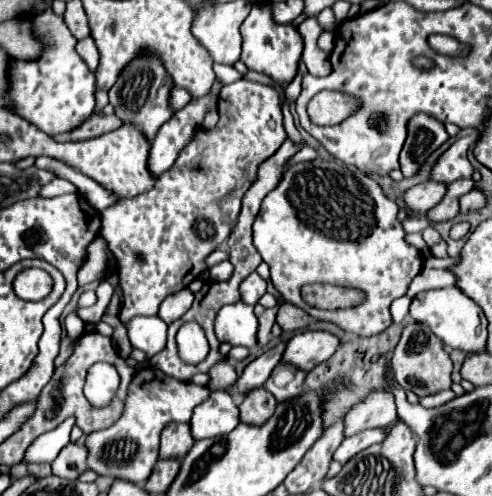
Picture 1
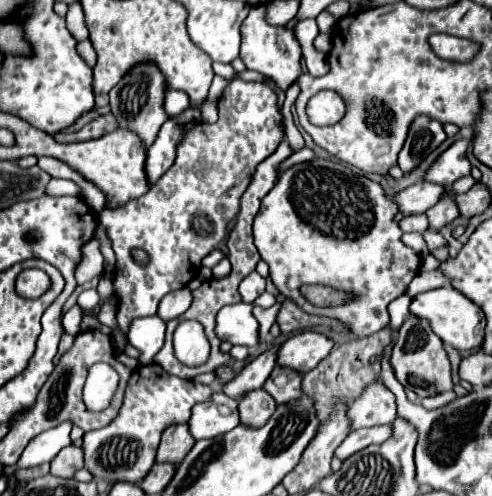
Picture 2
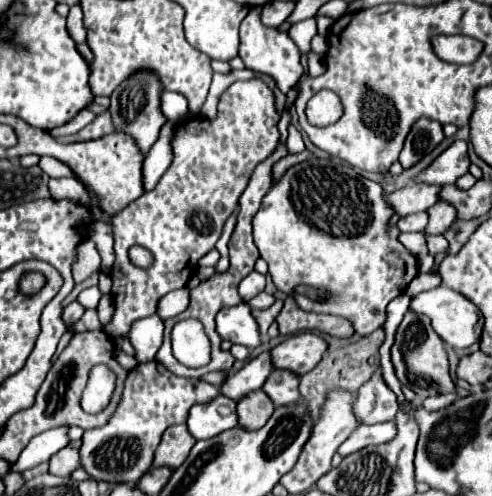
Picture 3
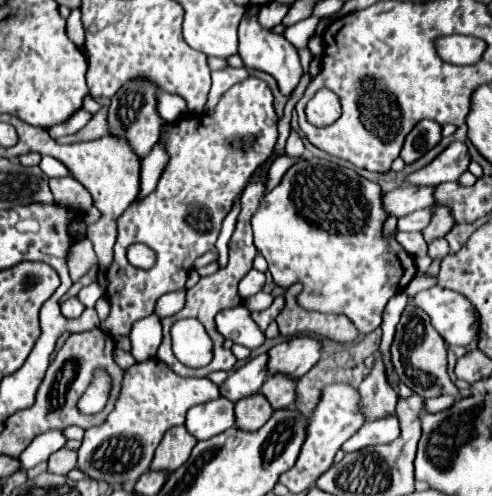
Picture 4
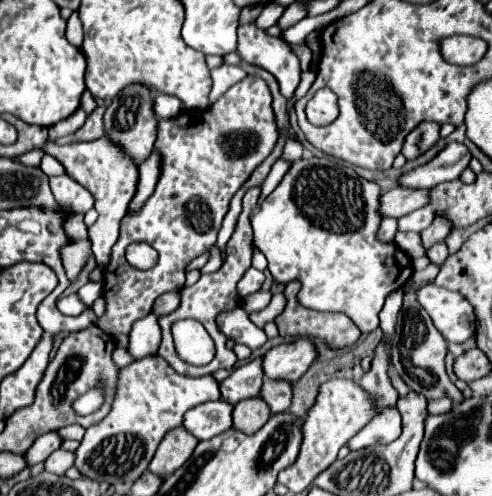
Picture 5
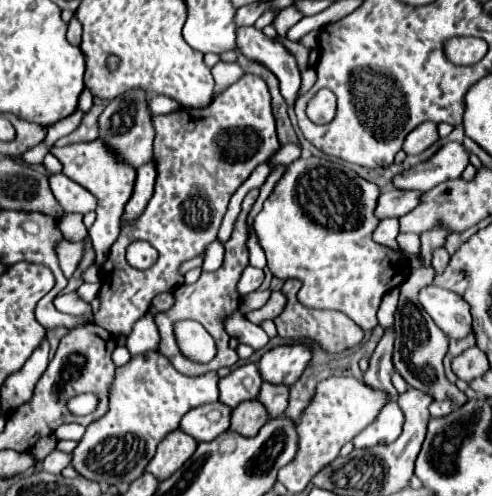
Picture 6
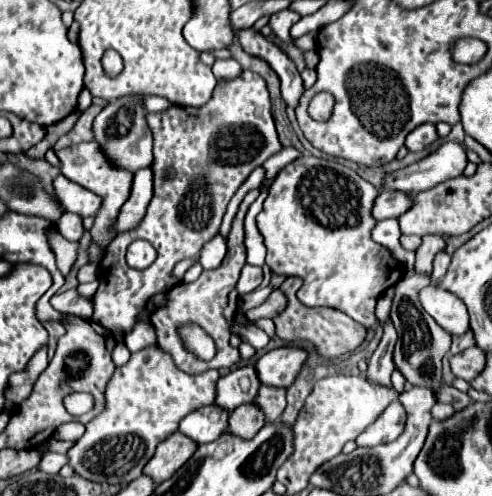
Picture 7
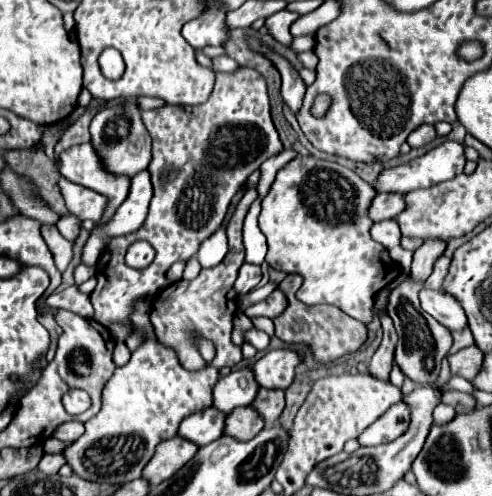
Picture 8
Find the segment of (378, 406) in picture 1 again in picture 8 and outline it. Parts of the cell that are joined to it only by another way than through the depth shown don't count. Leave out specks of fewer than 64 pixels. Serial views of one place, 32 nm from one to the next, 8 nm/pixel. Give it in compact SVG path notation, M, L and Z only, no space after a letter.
M378 312L378 318L382 322L382 330L384 330L384 338L382 344L378 346L376 354L370 360L370 372L374 376L384 376L388 378L392 364L394 364L394 346L396 346L396 330L394 324L390 320L390 316L386 312Z

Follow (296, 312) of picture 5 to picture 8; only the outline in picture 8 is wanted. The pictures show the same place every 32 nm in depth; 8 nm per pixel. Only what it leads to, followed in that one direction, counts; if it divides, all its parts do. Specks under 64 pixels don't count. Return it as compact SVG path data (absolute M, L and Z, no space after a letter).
M286 274L286 278L278 286L288 300L288 308L278 318L274 318L276 336L286 344L306 344L314 360L322 364L330 364L346 354L358 352L360 346L366 342L366 326L360 320L354 320L352 316L344 314L336 306L328 306L328 304L306 306L296 298L296 290L300 288L300 284L302 284L300 274Z

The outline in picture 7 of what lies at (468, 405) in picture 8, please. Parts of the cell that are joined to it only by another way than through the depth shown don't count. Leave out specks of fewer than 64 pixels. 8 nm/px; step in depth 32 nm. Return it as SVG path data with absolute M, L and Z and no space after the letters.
M408 272L396 284L396 292L394 292L394 300L392 300L392 310L390 310L390 318L392 318L394 328L398 332L398 342L396 342L396 350L394 350L394 364L404 374L404 378L408 382L412 382L414 386L432 388L438 394L438 402L452 404L454 410L460 412L460 410L464 410L464 408L468 408L472 404L472 398L468 394L464 394L464 392L458 392L452 386L440 384L442 358L450 350L452 336L448 332L444 332L444 328L440 328L436 324L436 320L432 320L432 316L428 316L428 312L424 312L424 308L420 306L418 292L428 282L430 282L430 276L416 276L414 272Z

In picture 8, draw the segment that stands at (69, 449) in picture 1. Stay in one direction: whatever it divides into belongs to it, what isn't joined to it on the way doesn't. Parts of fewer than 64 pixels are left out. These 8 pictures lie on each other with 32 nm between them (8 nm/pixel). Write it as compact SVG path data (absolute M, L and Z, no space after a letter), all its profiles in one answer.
M44 454L38 464L38 470L42 470L44 474L56 474L64 462L66 460L60 454Z

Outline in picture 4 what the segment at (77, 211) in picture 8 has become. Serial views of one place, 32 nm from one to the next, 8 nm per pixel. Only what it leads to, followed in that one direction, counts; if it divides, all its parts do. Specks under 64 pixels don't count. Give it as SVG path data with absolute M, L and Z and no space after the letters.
M72 176L50 178L50 188L52 188L54 200L58 204L64 204L64 206L80 210L80 212L86 212L88 208L92 208L90 192L80 182L76 182Z

